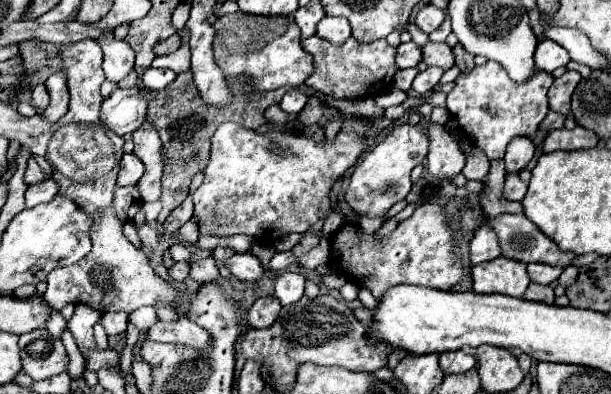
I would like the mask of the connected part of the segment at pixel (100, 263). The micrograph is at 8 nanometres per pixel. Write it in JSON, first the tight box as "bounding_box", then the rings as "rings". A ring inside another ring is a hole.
{"bounding_box":[44,135,182,314],"rings":[[[117,135],[116,138],[119,138],[119,142],[112,140],[116,166],[112,170],[108,170],[108,174],[104,178],[88,178],[88,182],[84,182],[84,184],[74,184],[72,178],[62,176],[52,166],[52,178],[56,178],[60,182],[60,192],[64,196],[72,198],[82,210],[86,210],[94,218],[92,252],[84,260],[80,260],[72,266],[52,270],[52,274],[48,274],[48,288],[44,292],[44,300],[54,310],[60,310],[66,302],[88,302],[88,306],[96,306],[96,310],[100,310],[102,314],[134,312],[140,306],[154,306],[158,302],[164,306],[176,308],[182,300],[180,292],[154,272],[146,252],[138,250],[132,242],[126,240],[126,236],[122,234],[122,222],[120,222],[120,218],[116,218],[116,214],[112,210],[112,194],[116,188],[118,165],[124,154],[124,140]]]}

